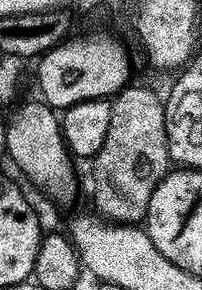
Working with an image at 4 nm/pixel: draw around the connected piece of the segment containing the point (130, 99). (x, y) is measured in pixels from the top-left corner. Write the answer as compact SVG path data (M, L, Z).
M130 84L114 94L110 101L113 118L113 216L108 221L137 224L151 204L151 192L171 169L167 128L164 126L165 104L162 95L145 86Z

